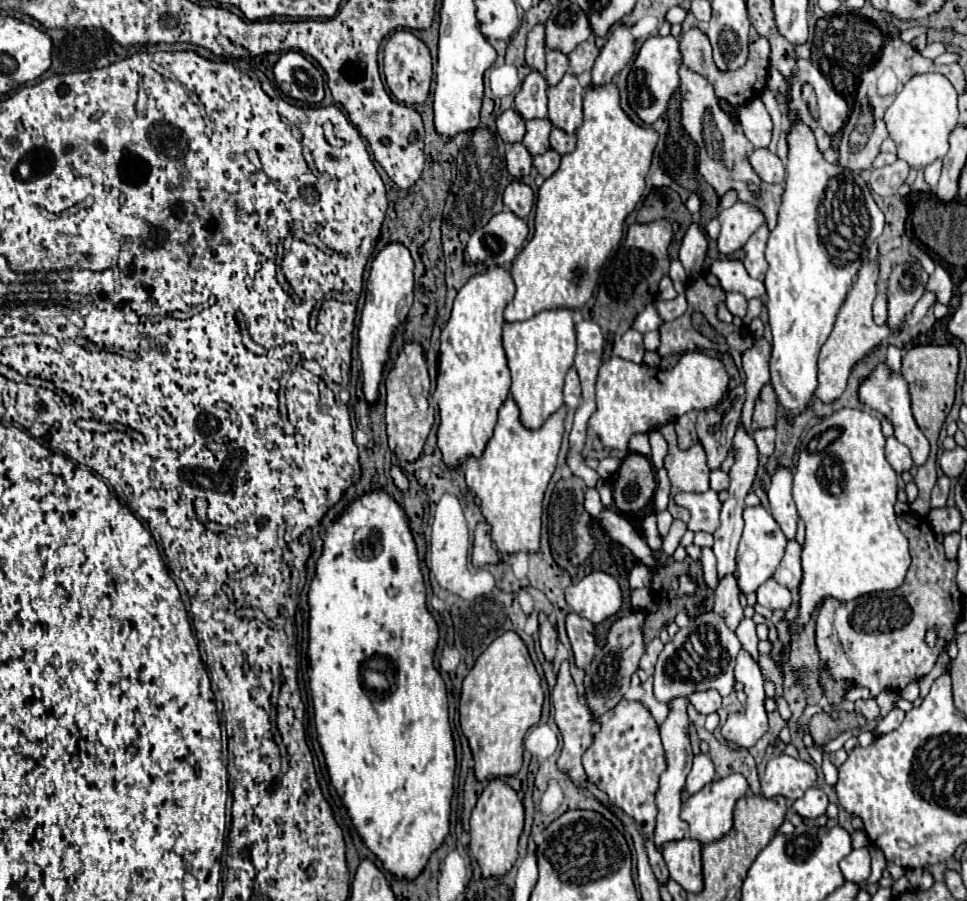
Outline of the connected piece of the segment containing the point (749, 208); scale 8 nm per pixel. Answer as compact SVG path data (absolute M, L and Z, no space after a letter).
M741 199L735 201L733 207L723 209L717 219L721 223L717 245L719 251L725 255L741 249L747 239L757 231L757 227L765 221L759 207L753 207L751 203L745 203Z

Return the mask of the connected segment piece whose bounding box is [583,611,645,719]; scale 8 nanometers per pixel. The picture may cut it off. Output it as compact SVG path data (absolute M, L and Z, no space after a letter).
M643 611L631 613L629 617L621 617L617 623L613 623L607 643L603 649L599 649L593 657L593 663L585 669L585 703L591 709L591 713L599 719L609 709L613 709L629 689L629 679L639 667L639 659L645 653L643 647L643 635L641 635L641 623L645 619Z

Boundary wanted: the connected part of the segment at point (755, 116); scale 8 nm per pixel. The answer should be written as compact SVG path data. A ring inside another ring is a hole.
M759 97L747 101L741 107L739 123L745 131L745 137L753 143L753 147L767 147L769 145L773 123L771 123L771 117Z

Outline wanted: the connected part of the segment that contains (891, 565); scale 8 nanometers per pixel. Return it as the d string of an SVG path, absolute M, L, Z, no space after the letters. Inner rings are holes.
M841 409L841 411L835 411L833 415L825 417L821 423L813 425L809 429L809 433L805 435L803 443L801 443L801 449L799 449L799 463L797 463L797 469L793 473L793 499L797 503L797 511L799 511L799 517L805 521L805 545L803 545L803 551L801 551L801 565L803 565L803 577L801 577L801 585L799 585L799 601L797 601L797 615L793 621L787 623L787 631L789 635L793 633L801 633L805 629L805 625L809 623L813 611L817 609L819 603L823 603L825 599L837 599L841 603L845 601L851 601L851 599L857 599L861 595L867 595L867 593L875 593L875 591L891 591L891 589L897 589L903 579L905 579L905 573L907 573L907 567L911 563L911 555L909 555L909 549L907 549L907 539L905 535L901 533L899 525L897 525L897 517L895 517L895 503L897 503L897 473L893 471L893 467L887 463L885 455L883 455L883 447L885 447L885 437L881 433L881 423L879 419L869 413L869 411L859 411L859 409ZM833 465L839 465L841 471L843 471L843 477L841 477L841 471L833 471Z

